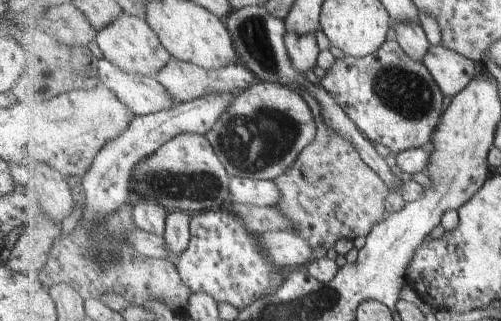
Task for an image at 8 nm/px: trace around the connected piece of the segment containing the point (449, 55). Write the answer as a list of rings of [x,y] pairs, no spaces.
[[[444,44],[430,46],[422,61],[434,76],[444,96],[455,97],[478,76],[472,58],[466,58]]]

